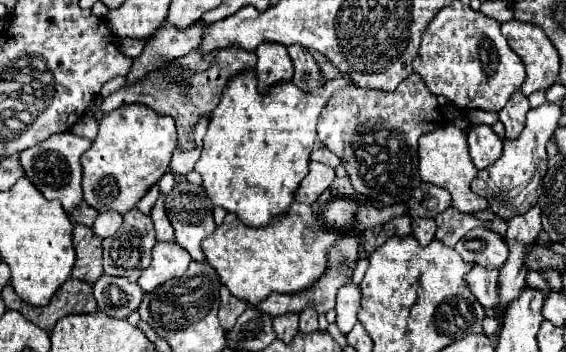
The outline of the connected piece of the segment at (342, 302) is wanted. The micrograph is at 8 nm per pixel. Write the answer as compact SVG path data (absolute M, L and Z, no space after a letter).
M355 284L339 288L337 292L335 312L337 312L337 326L343 334L347 334L357 324L357 308L361 306L359 296L361 296L361 290Z

